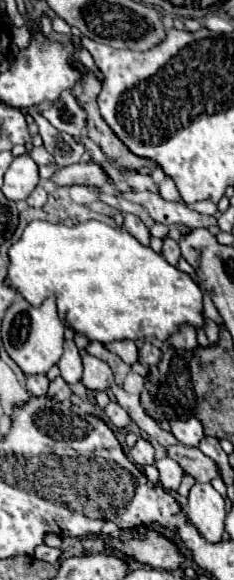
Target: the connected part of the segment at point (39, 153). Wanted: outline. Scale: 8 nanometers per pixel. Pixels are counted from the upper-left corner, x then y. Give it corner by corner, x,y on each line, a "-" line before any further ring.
33,147
33,149
31,149
31,157
33,157
33,161
35,161
39,167
53,163
53,155
47,153
45,147

